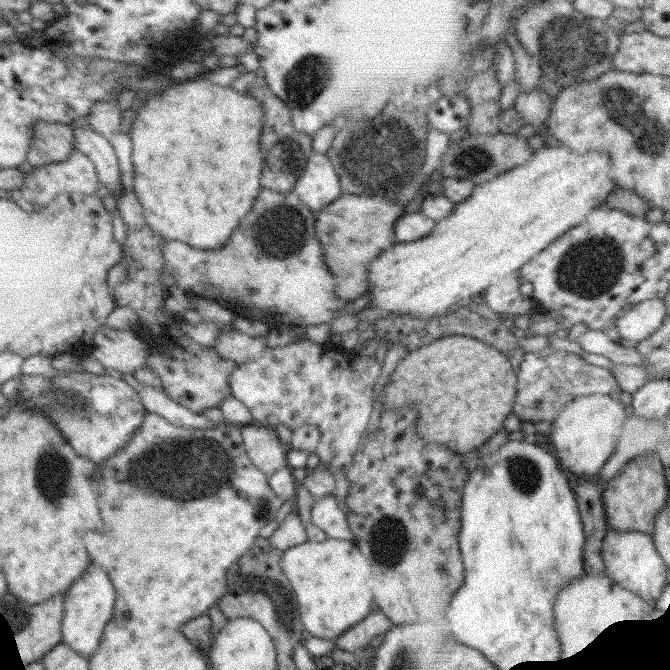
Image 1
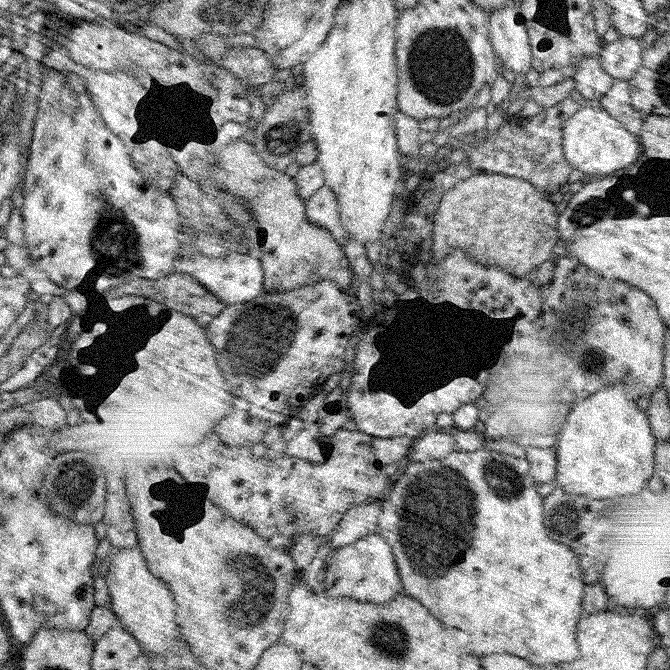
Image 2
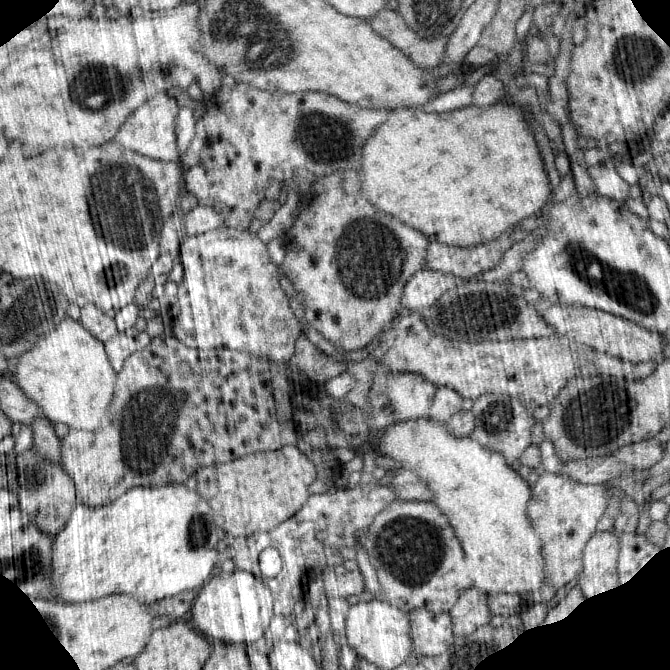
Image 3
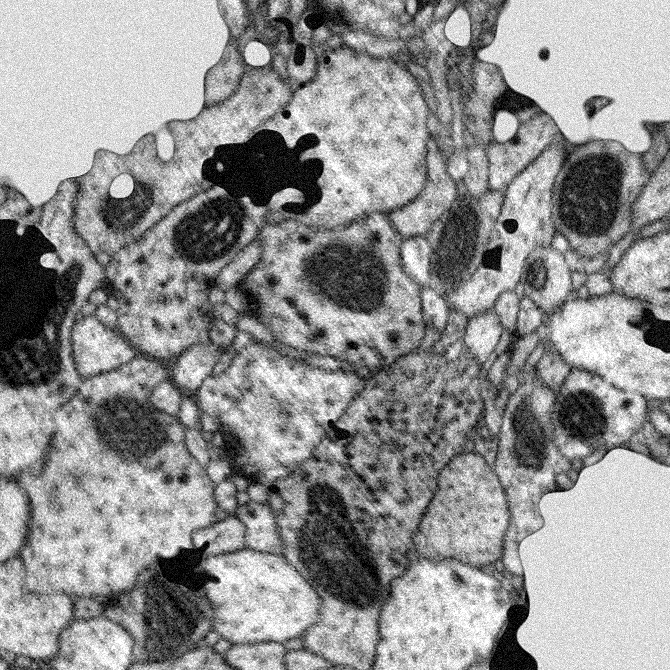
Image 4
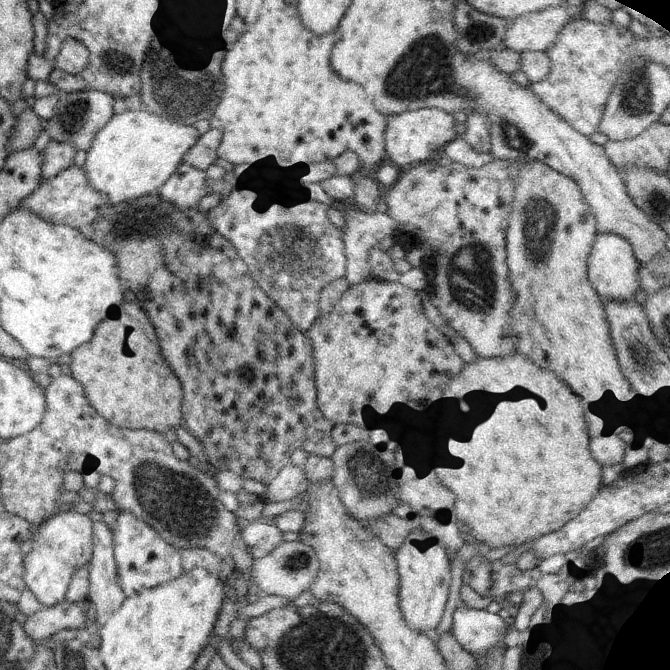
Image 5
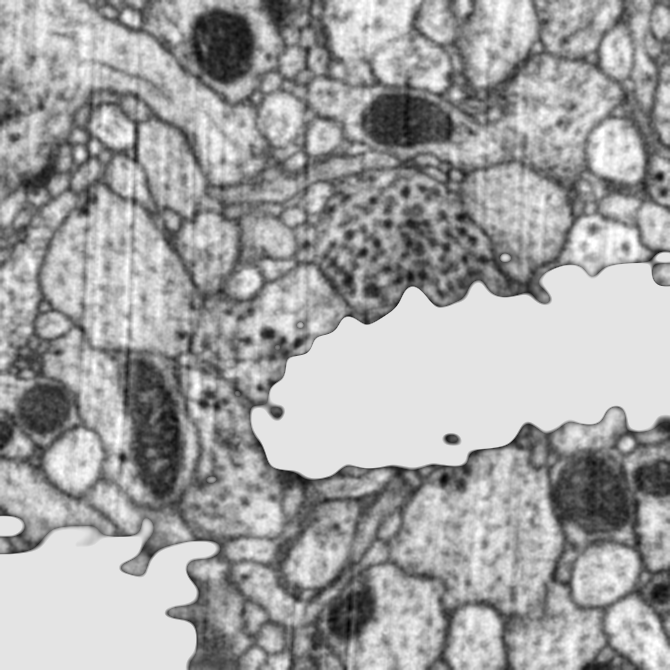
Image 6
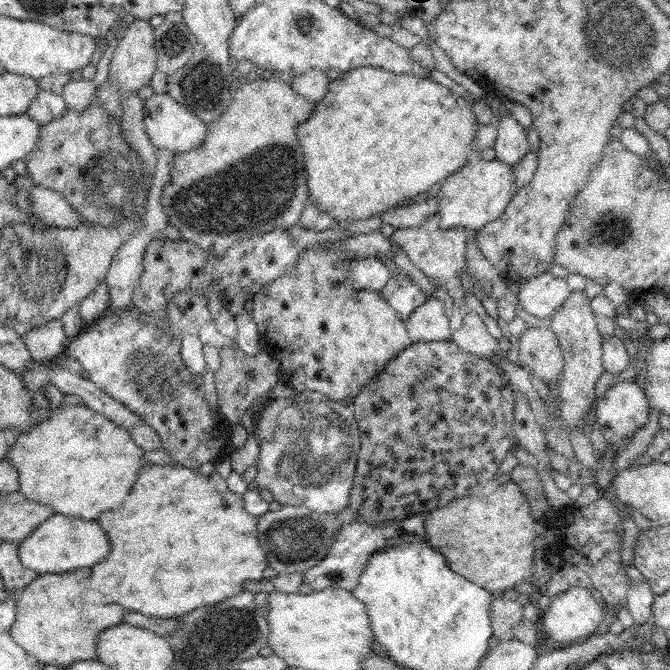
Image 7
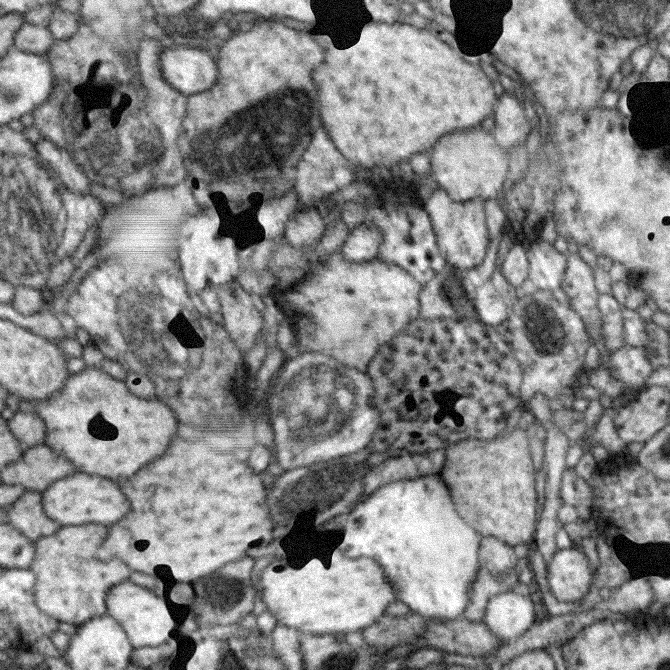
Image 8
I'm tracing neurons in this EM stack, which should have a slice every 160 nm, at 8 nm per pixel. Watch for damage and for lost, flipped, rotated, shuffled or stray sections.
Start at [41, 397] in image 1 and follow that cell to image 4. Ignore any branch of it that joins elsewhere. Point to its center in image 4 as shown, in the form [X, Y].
[99, 350]

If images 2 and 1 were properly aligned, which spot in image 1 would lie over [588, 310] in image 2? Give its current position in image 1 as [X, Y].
[430, 513]

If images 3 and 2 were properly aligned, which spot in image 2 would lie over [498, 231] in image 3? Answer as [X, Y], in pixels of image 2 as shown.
[149, 292]

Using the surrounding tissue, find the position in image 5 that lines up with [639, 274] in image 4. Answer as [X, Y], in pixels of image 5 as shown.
[220, 660]

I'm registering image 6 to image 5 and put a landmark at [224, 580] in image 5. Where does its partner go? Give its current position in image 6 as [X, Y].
[332, 82]

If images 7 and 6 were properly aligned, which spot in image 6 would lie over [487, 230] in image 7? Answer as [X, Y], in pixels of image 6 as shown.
[208, 175]

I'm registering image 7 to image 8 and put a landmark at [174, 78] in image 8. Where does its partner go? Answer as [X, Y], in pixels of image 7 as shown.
[178, 132]

